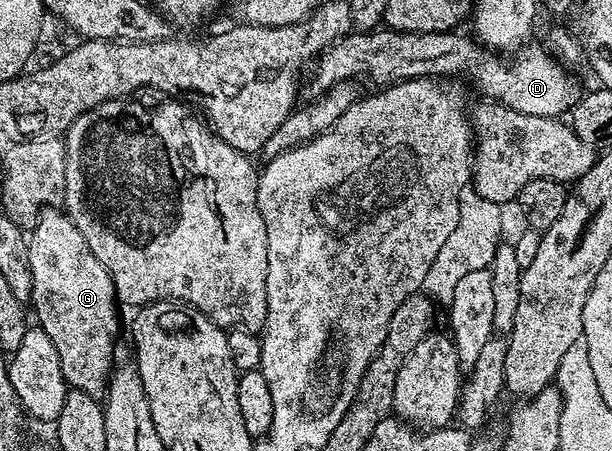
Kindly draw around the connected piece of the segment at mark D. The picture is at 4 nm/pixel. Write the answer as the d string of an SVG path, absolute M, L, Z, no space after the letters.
M388 27L348 33L316 58L313 93L320 95L338 81L353 81L357 77L366 77L377 87L388 87L399 81L417 81L420 77L461 79L465 76L489 96L486 98L498 105L505 105L523 115L555 118L568 114L581 98L583 86L548 48L540 49L529 43L514 56L518 56L514 61L504 61L501 58L504 56L469 37L464 37L461 31L400 33Z

